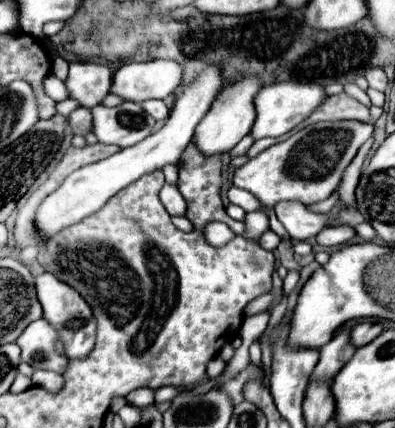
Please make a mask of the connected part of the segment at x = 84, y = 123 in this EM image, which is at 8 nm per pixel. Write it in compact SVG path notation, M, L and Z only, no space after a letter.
M80 107L80 109L72 111L70 117L68 117L68 123L70 123L74 135L86 137L92 131L92 113L90 113L90 109Z

